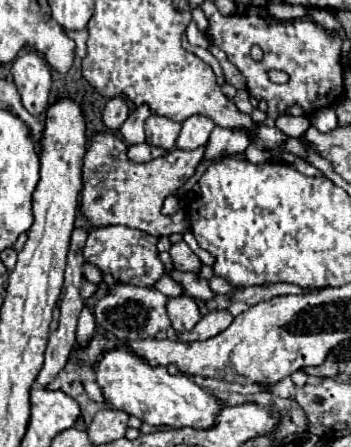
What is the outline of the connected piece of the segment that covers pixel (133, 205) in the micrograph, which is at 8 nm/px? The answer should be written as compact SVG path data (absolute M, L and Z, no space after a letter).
M98 133L84 157L84 189L82 189L82 213L90 219L94 227L124 225L130 229L140 229L154 237L160 235L183 234L190 227L190 219L184 210L172 216L160 213L162 201L176 193L196 171L204 157L206 145L184 151L172 149L166 155L152 159L148 163L132 163L126 157L126 143L114 133Z

